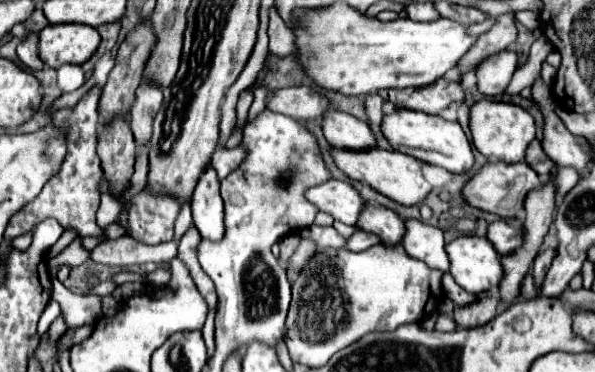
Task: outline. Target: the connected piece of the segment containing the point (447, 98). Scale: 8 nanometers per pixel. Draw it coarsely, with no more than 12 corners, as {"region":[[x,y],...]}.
{"region":[[438,79],[426,87],[380,89],[396,107],[438,115],[462,101],[458,81]]}

